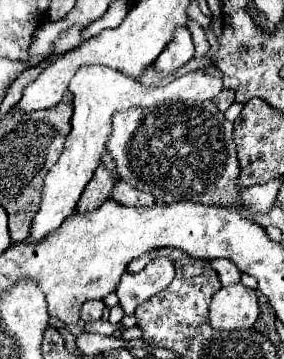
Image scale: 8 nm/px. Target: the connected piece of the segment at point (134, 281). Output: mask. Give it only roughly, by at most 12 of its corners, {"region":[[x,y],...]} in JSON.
{"region":[[154,258],[138,274],[124,274],[116,294],[124,314],[174,278],[168,258]]}

